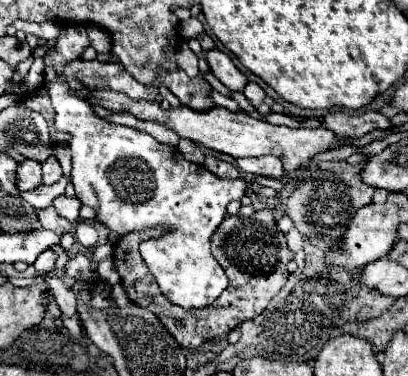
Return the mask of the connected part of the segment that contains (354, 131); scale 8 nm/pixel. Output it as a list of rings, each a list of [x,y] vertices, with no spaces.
[[[334,111],[324,117],[318,117],[318,121],[322,123],[322,127],[336,131],[338,135],[352,137],[352,139],[358,139],[358,137],[370,133],[372,129],[390,127],[390,119],[376,111],[368,111],[368,113],[360,113],[360,115],[346,115],[342,111]]]

